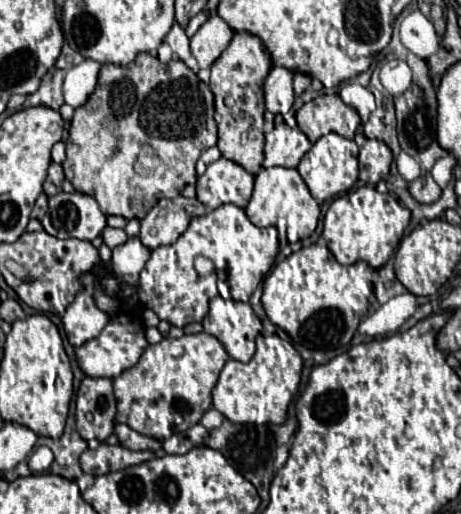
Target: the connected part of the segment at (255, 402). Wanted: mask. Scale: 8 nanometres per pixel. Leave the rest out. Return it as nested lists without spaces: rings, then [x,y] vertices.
[[[259,335],[257,353],[249,363],[229,359],[213,387],[213,407],[231,423],[285,423],[287,409],[301,381],[303,359],[289,341],[277,335]]]

